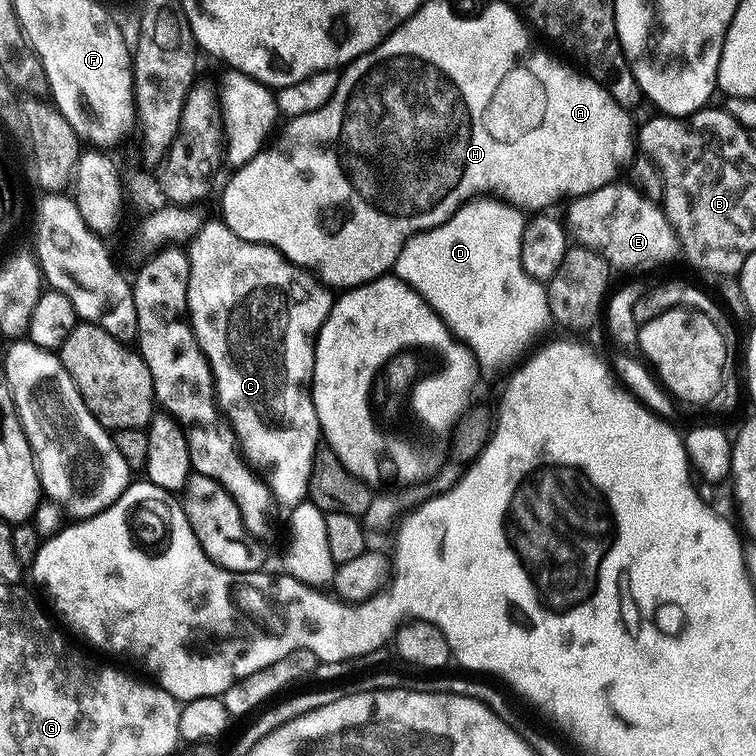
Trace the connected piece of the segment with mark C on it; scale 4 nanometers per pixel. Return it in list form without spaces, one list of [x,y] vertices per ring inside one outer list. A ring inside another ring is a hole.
[[[222,222],[205,223],[192,237],[188,254],[188,315],[200,349],[212,368],[216,403],[249,465],[268,484],[281,505],[305,503],[310,466],[322,444],[312,401],[316,336],[332,309],[333,289],[315,271],[288,260],[277,248],[243,240]]]

